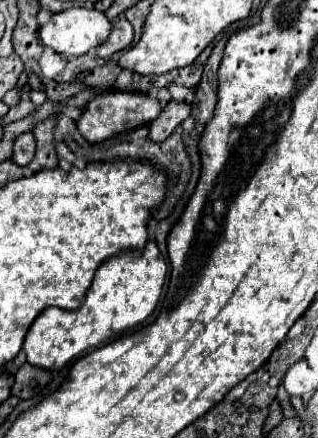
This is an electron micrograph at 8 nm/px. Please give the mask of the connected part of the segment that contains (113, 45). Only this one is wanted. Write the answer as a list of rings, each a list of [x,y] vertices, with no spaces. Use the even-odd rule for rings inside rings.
[[[123,17],[123,19],[119,19],[119,21],[113,23],[113,29],[111,29],[107,41],[97,47],[97,55],[99,57],[111,57],[111,55],[127,49],[131,45],[131,41],[133,41],[133,27]]]

